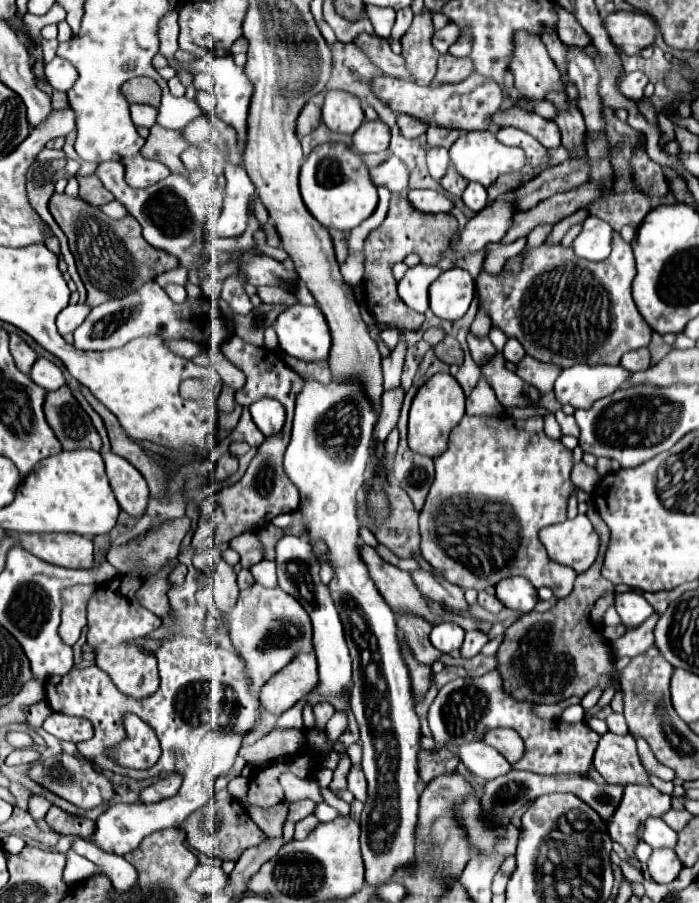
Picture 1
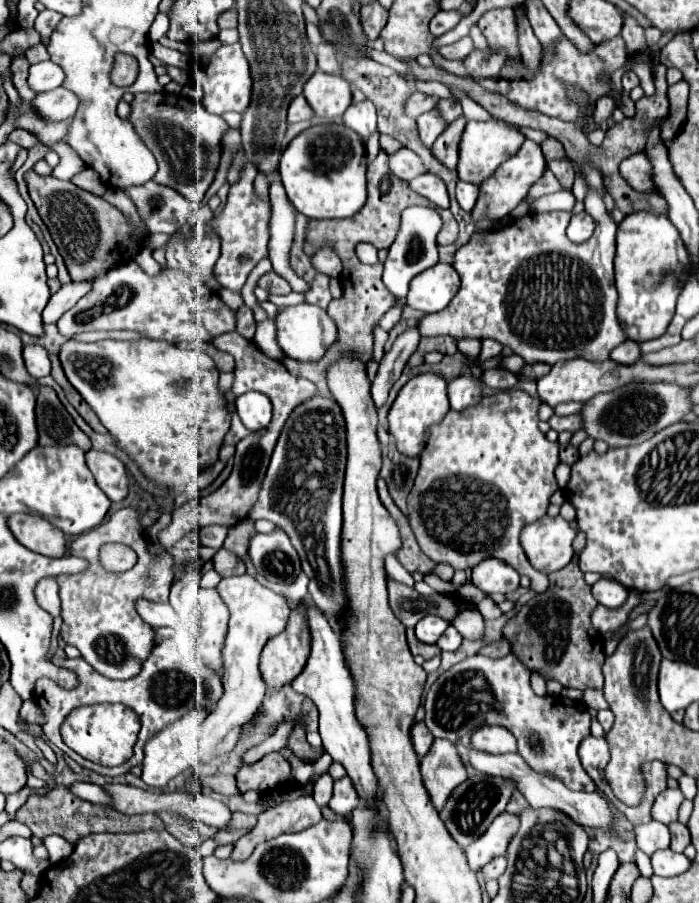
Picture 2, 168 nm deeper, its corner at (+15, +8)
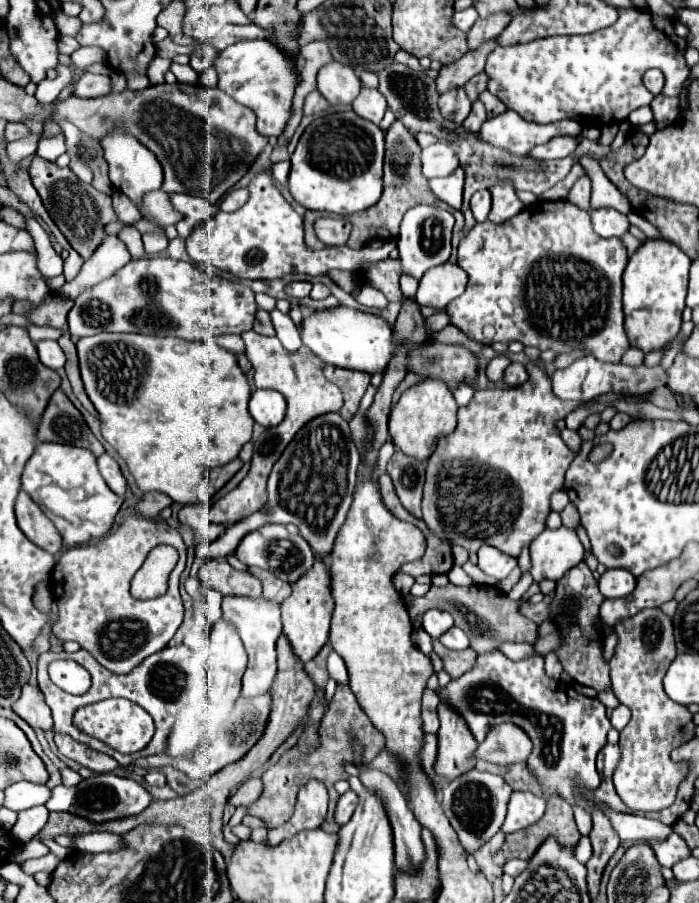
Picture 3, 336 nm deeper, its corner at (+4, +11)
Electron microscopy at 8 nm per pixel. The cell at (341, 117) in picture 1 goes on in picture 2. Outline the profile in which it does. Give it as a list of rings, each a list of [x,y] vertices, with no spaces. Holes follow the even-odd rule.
[[[316,70],[304,86],[304,96],[316,116],[338,118],[352,104],[350,84],[338,74]]]

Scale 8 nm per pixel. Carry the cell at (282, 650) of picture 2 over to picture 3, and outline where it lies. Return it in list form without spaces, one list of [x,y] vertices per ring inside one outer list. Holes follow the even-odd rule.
[[[315,557],[315,563],[299,581],[291,585],[291,595],[281,603],[281,615],[283,615],[283,633],[293,645],[295,655],[307,663],[313,659],[319,649],[329,641],[329,623],[331,623],[331,613],[335,609],[333,597],[331,597],[331,575],[327,565]]]

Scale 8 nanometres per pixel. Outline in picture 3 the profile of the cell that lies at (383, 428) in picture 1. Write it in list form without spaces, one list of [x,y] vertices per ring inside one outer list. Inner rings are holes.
[[[437,311],[435,315],[425,319],[425,327],[427,327],[429,333],[437,333],[437,331],[441,331],[447,325],[449,325],[449,317],[447,317],[445,311]]]

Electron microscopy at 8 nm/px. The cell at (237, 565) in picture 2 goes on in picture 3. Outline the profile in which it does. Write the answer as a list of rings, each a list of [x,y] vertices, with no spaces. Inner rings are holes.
[[[223,559],[205,560],[198,571],[201,581],[201,593],[213,589],[219,591],[223,597],[237,595],[237,597],[259,597],[261,583],[251,575],[233,569]]]

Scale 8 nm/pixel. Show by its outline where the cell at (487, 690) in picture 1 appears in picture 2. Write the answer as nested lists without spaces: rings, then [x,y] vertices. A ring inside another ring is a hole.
[[[512,654],[492,660],[486,656],[470,656],[438,676],[426,698],[426,726],[434,738],[446,738],[454,744],[468,746],[472,732],[480,724],[498,724],[510,730],[518,740],[518,754],[536,772],[552,772],[572,790],[594,792],[596,784],[584,772],[578,746],[590,736],[590,714],[584,702],[570,698],[540,698],[530,688],[530,672]]]

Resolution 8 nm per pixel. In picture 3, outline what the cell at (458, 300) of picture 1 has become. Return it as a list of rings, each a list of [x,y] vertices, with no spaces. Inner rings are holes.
[[[443,263],[435,269],[429,269],[421,281],[415,299],[419,305],[429,305],[437,311],[443,311],[453,299],[457,299],[467,285],[467,273],[459,265]]]

